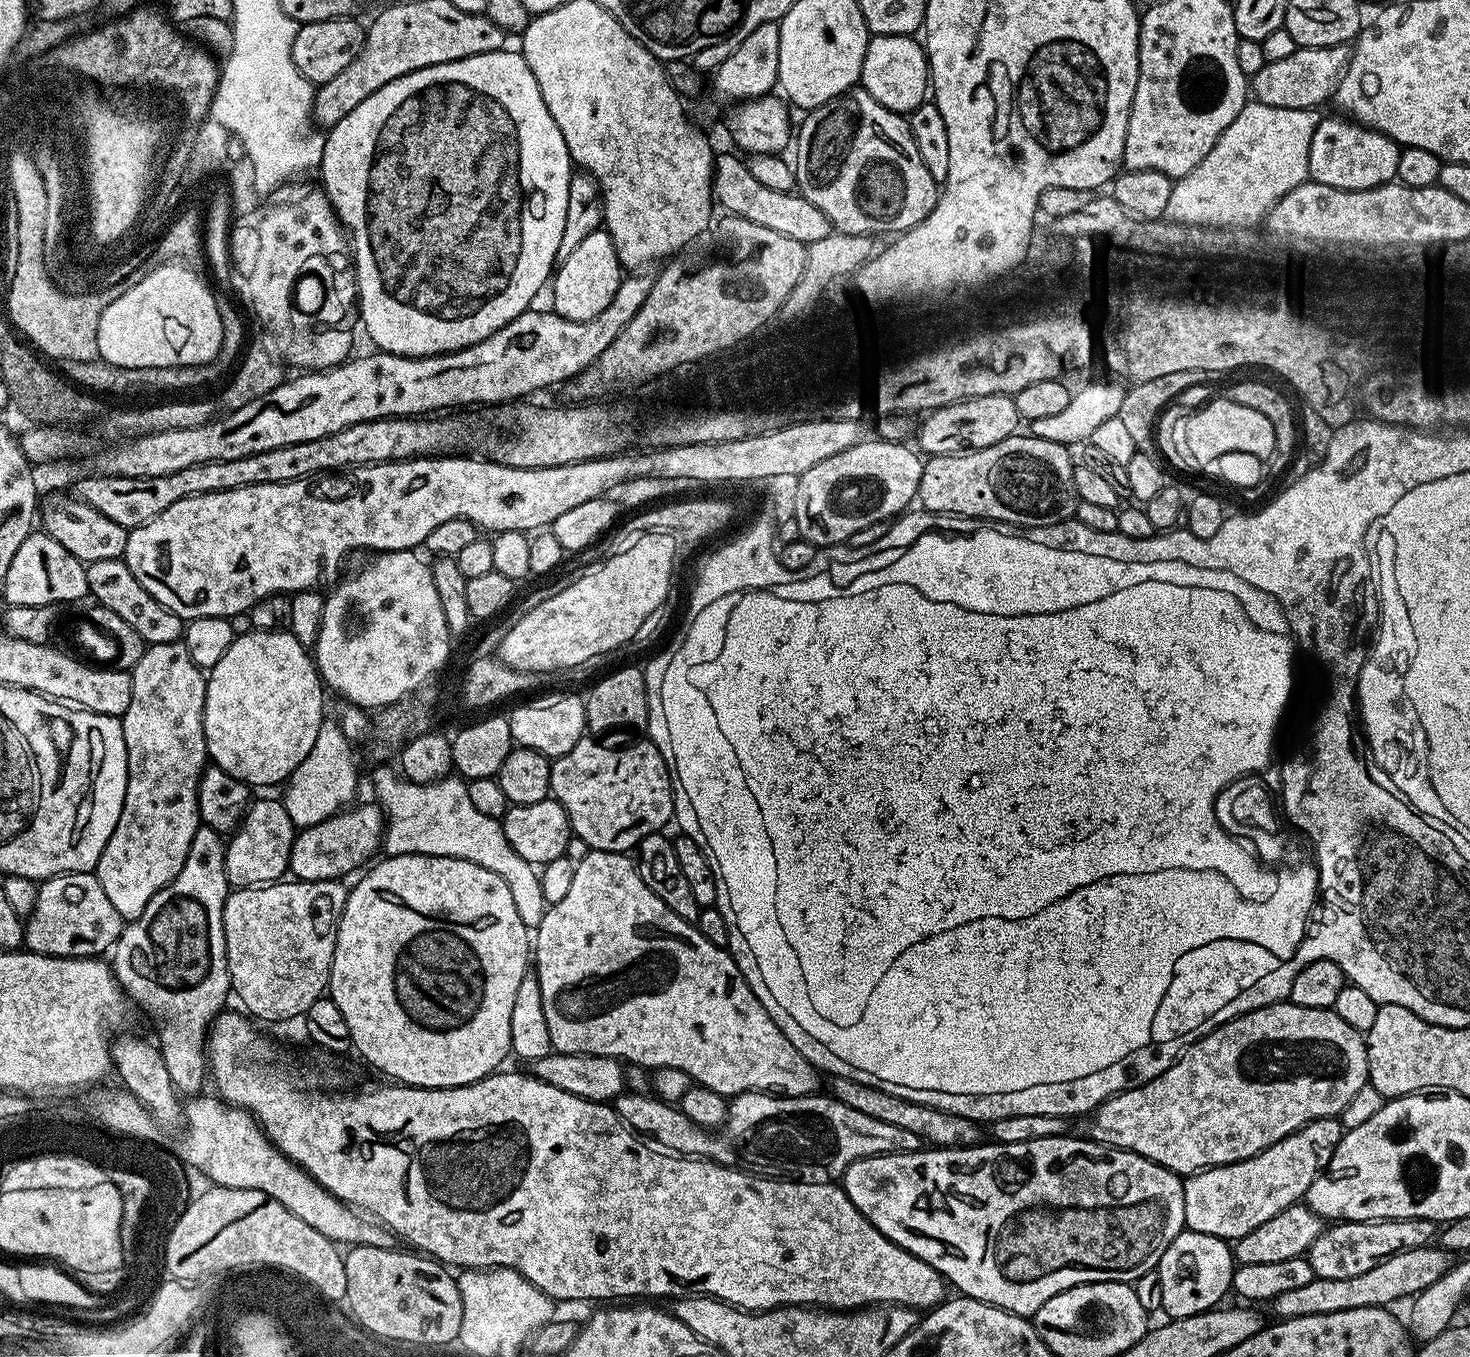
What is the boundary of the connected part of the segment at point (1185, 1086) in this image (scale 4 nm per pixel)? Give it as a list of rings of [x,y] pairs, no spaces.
[[[1291,1002],[1268,1004],[1265,1008],[1244,1012],[1241,1016],[1227,1020],[1222,1026],[1218,1026],[1214,1031],[1206,1033],[1200,1040],[1188,1045],[1166,1071],[1158,1074],[1158,1078],[1137,1088],[1118,1092],[1115,1096],[1108,1097],[1099,1108],[1091,1113],[1092,1132],[1090,1132],[1090,1136],[1100,1144],[1109,1144],[1111,1148],[1125,1148],[1128,1152],[1161,1164],[1163,1168],[1176,1173],[1181,1178],[1187,1178],[1196,1175],[1197,1172],[1205,1172],[1207,1168],[1242,1162],[1246,1158],[1274,1146],[1282,1138],[1294,1134],[1310,1122],[1331,1116],[1339,1117],[1340,1112],[1346,1110],[1346,1102],[1350,1102],[1350,1098],[1354,1098],[1354,1094],[1358,1094],[1358,1090],[1362,1090],[1362,1086],[1367,1083],[1368,1045],[1365,1037],[1358,1030],[1354,1030],[1354,1026],[1346,1026],[1346,1022],[1342,1022],[1342,1018],[1338,1018],[1336,1011],[1330,1008],[1307,1008]]]

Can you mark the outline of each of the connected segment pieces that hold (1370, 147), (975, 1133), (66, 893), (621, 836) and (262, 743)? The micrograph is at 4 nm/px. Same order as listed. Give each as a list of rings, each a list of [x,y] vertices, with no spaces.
[[[1344,114],[1336,116],[1325,115],[1319,126],[1314,130],[1314,138],[1310,142],[1310,158],[1308,159],[1308,175],[1317,180],[1322,186],[1334,186],[1338,190],[1370,190],[1383,184],[1390,184],[1396,180],[1398,158],[1401,145],[1395,144],[1386,134],[1367,128],[1365,124],[1358,124]]]
[[[832,1076],[831,1095],[846,1106],[854,1106],[854,1110],[866,1114],[869,1118],[878,1118],[878,1122],[887,1122],[889,1126],[899,1126],[901,1130],[910,1130],[918,1134],[920,1140],[927,1145],[938,1148],[973,1148],[985,1139],[979,1123],[970,1118],[955,1116],[937,1108],[931,1108],[918,1102],[910,1102],[906,1098],[898,1098],[894,1094],[886,1094],[886,1090],[878,1090],[874,1086],[866,1086],[854,1082],[845,1076]]]
[[[95,871],[63,872],[40,884],[34,910],[23,921],[23,947],[43,956],[100,958],[115,945],[125,923],[110,898],[106,898],[106,890],[102,890]]]
[[[592,738],[580,740],[570,754],[562,754],[551,761],[551,795],[566,810],[570,818],[575,839],[588,844],[589,849],[597,852],[631,853],[650,834],[667,829],[669,820],[674,816],[674,785],[668,764],[662,758],[658,746],[651,739],[643,738],[637,744],[625,748],[607,748],[595,744]]]
[[[248,630],[245,636],[244,633],[237,635],[230,650],[222,654],[222,659],[207,673],[206,679],[204,741],[211,763],[249,786],[283,785],[302,758],[310,754],[310,746],[314,746],[314,738],[318,738],[318,730],[326,719],[326,688],[309,649],[287,630]]]

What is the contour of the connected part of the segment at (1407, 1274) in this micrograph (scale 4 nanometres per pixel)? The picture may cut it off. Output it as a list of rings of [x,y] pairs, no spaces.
[[[1429,1246],[1418,1250],[1402,1250],[1398,1254],[1378,1262],[1378,1266],[1366,1270],[1366,1274],[1358,1274],[1354,1278],[1322,1278],[1318,1276],[1310,1282],[1306,1282],[1306,1286],[1297,1286],[1294,1290],[1285,1290],[1283,1294],[1278,1294],[1271,1300],[1270,1308],[1276,1315],[1273,1317],[1280,1320],[1293,1320],[1294,1318],[1313,1316],[1314,1314],[1334,1314],[1338,1310],[1388,1308],[1392,1306],[1395,1300],[1400,1300],[1403,1296],[1415,1298],[1422,1290],[1426,1290],[1426,1286],[1434,1286],[1434,1282],[1438,1282],[1438,1278],[1442,1278],[1442,1274],[1446,1274],[1453,1263],[1453,1257],[1440,1246]]]

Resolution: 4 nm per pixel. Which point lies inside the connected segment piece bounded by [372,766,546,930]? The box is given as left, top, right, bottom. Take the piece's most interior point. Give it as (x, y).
(438, 819)

